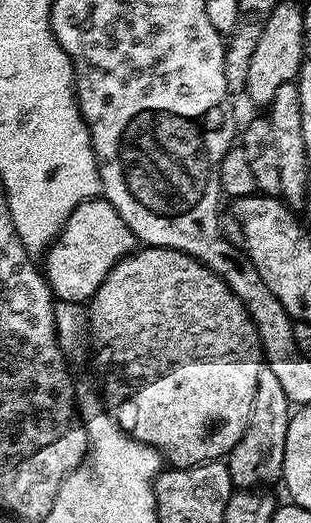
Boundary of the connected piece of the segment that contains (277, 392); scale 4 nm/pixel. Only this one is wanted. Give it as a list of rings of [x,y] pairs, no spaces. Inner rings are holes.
[[[263,367],[259,371],[259,383],[255,387],[255,403],[251,403],[251,419],[247,419],[247,427],[239,443],[235,443],[227,458],[229,474],[238,490],[269,487],[272,481],[282,480],[281,468],[287,447],[290,416],[291,406],[287,394],[279,384],[279,378],[275,371]]]

